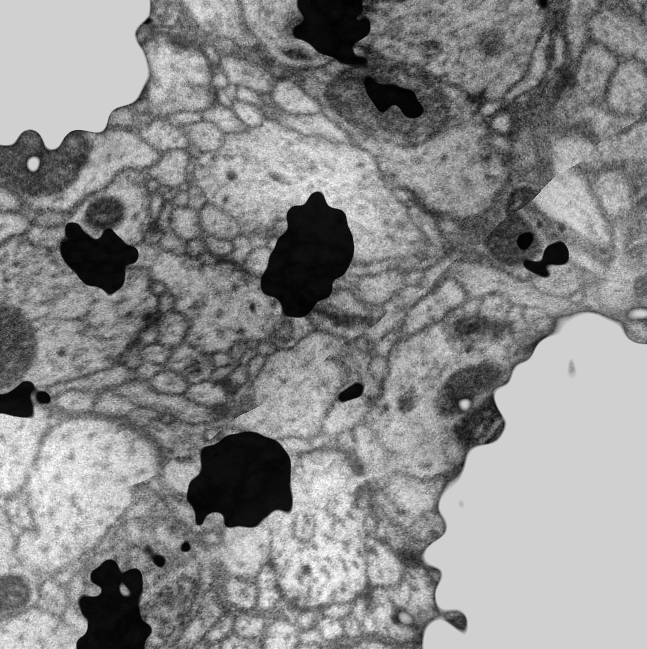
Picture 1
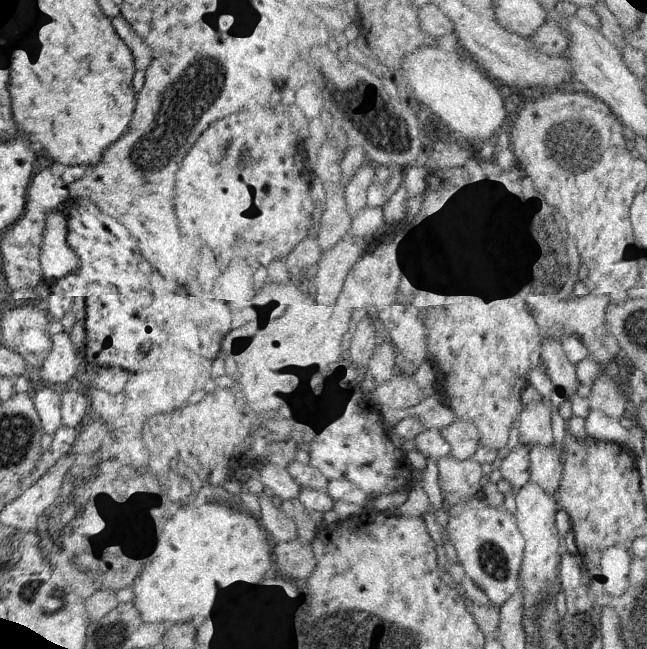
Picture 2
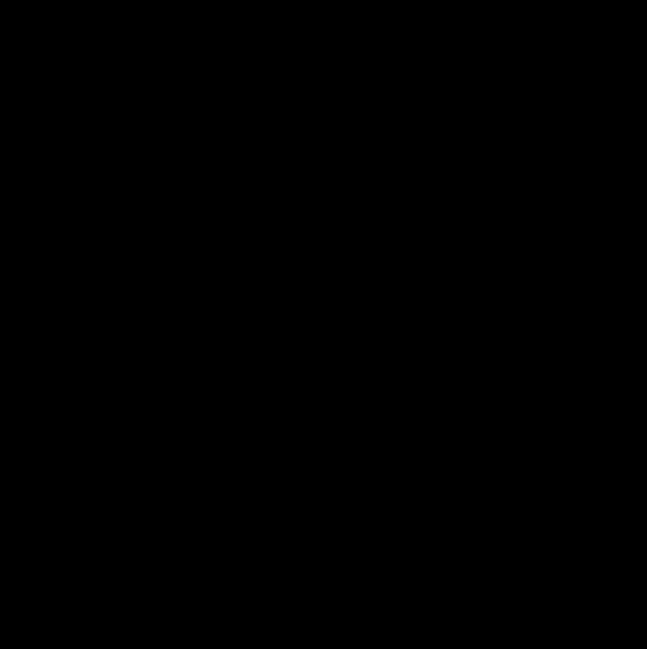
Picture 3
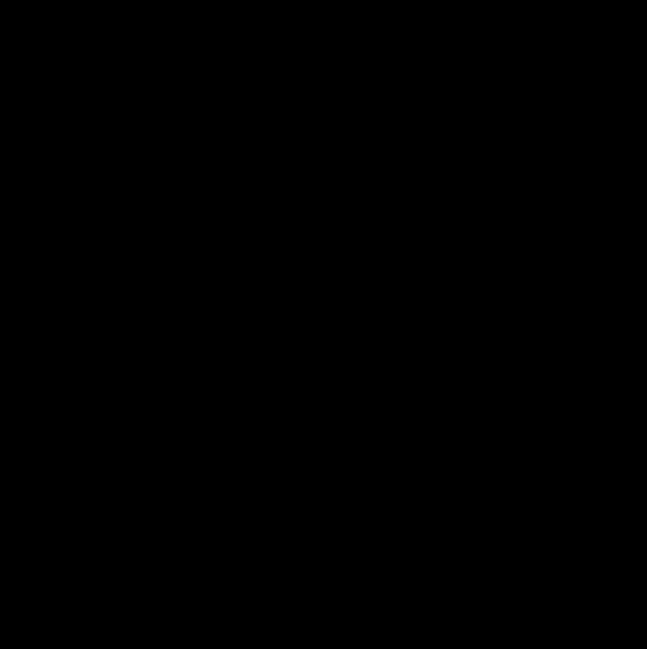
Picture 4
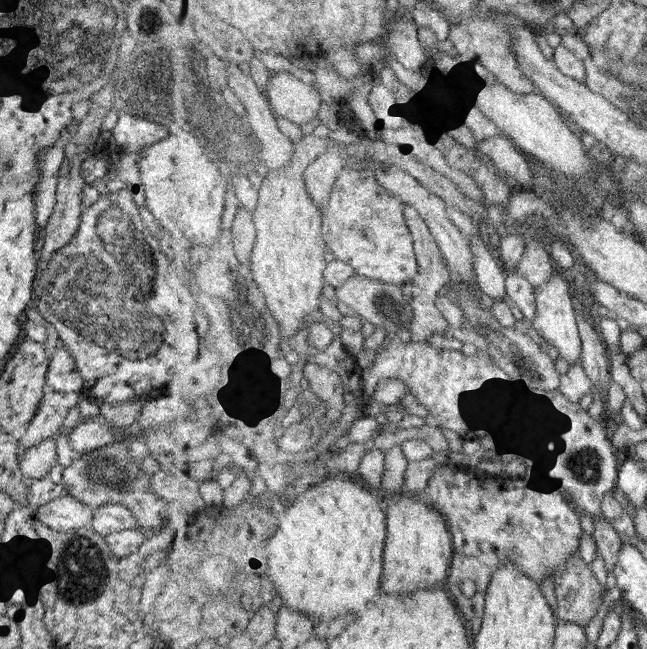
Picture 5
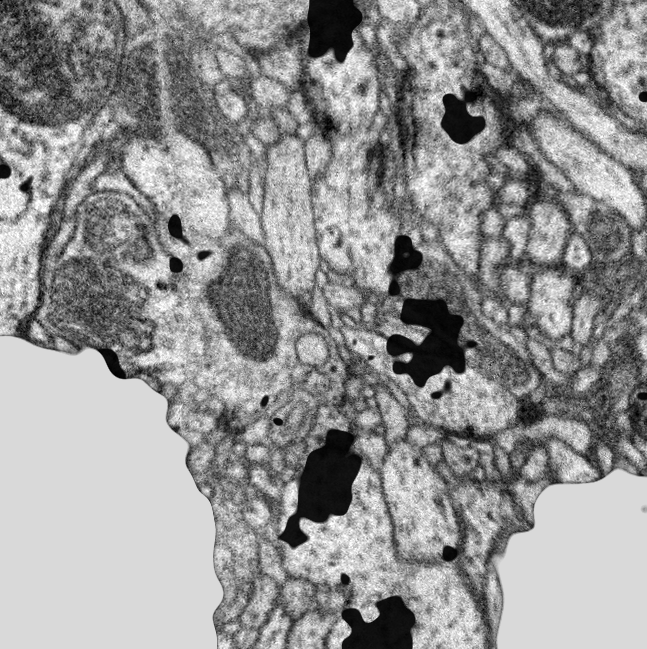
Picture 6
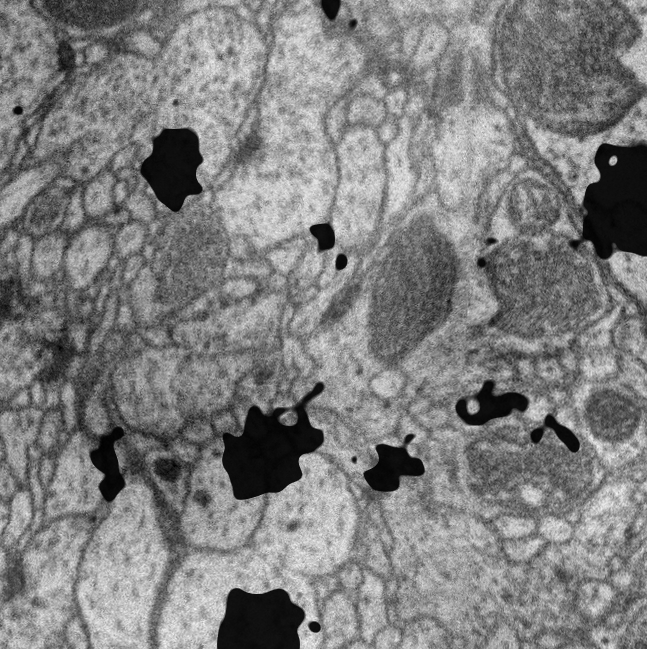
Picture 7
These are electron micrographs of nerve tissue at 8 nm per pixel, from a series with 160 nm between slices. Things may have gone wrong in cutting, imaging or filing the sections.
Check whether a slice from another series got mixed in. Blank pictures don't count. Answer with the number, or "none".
none

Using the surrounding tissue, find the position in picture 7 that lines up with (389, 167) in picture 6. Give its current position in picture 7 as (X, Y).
(243, 156)

